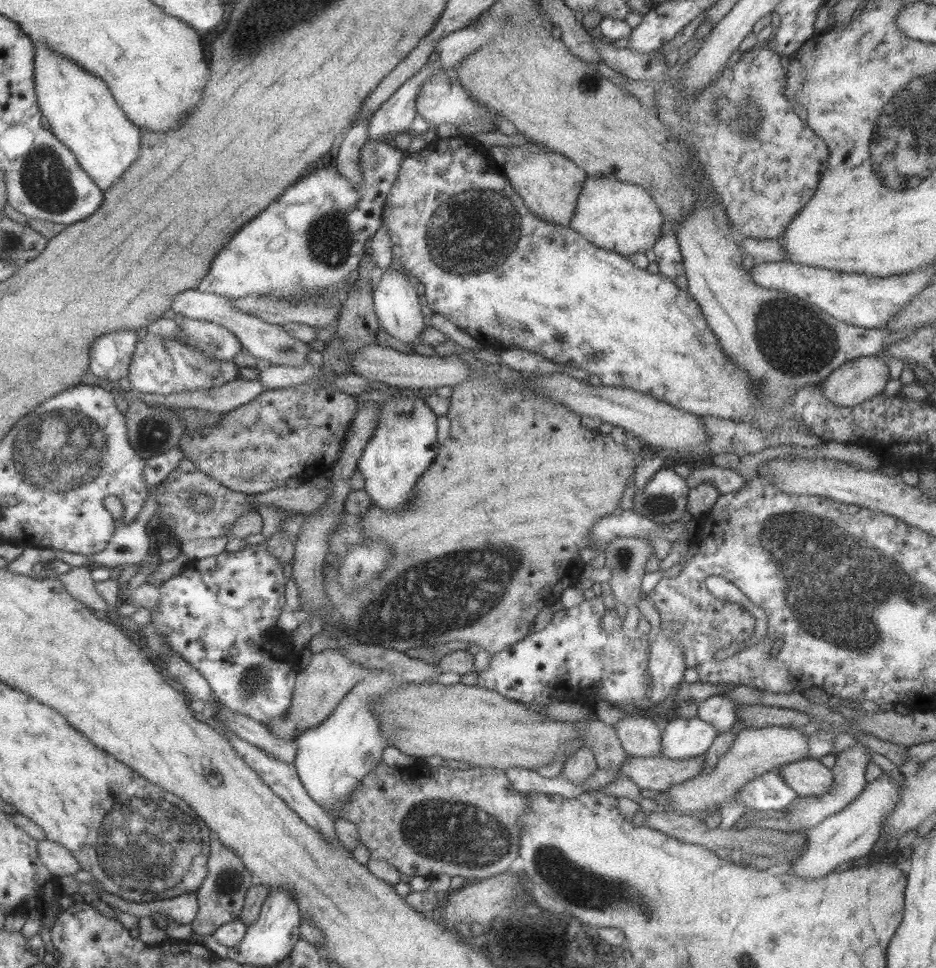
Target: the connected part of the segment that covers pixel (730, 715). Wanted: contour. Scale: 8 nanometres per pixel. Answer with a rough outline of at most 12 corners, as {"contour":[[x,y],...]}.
{"contour":[[723,695],[700,701],[697,717],[713,725],[715,734],[737,720],[735,703]]}

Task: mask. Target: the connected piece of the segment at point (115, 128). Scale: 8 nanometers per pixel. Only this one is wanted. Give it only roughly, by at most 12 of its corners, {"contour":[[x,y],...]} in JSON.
{"contour":[[33,44],[41,114],[93,183],[139,157],[103,80]]}

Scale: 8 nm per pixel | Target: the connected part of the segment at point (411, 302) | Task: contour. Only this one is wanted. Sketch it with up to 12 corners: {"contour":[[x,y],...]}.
{"contour":[[399,271],[373,285],[379,326],[411,347],[425,328],[416,289]]}

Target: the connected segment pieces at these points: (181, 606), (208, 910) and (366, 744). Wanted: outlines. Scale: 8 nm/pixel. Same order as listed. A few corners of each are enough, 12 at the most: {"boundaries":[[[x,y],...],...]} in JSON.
{"boundaries":[[[264,543],[190,560],[151,623],[227,710],[287,716]],[[209,831],[194,939],[241,912],[251,872]],[[373,669],[297,734],[297,777],[337,811],[389,746],[371,711],[405,679]]]}

